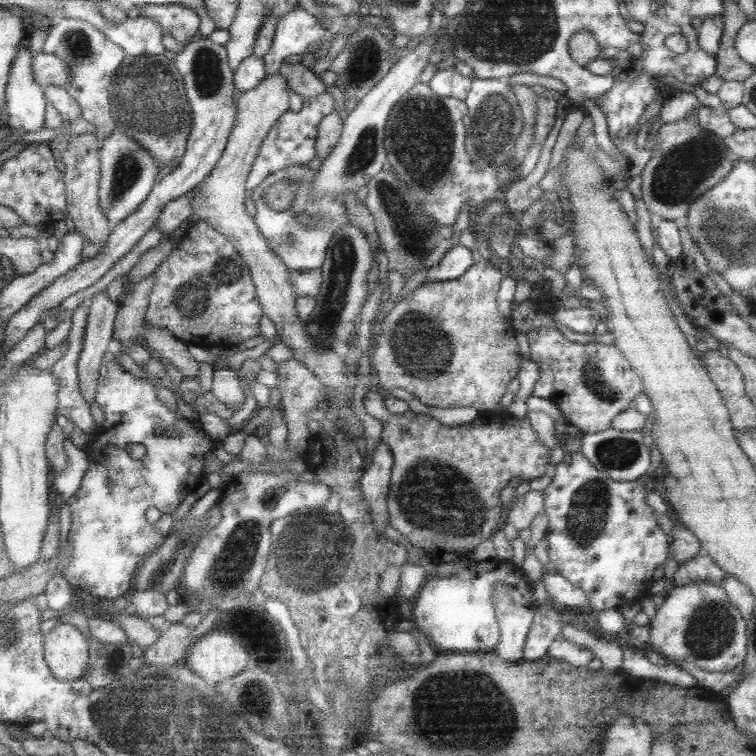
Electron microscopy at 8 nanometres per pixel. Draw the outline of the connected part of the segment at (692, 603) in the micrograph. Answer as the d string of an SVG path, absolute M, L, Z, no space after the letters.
M685 583L664 593L659 608L655 608L653 618L648 620L649 640L647 645L654 651L663 654L669 663L689 662L707 672L731 671L740 664L746 655L746 622L741 613L726 597L721 585L713 583Z

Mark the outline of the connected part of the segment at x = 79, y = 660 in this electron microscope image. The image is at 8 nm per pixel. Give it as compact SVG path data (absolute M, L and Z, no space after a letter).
M58 623L46 638L44 655L52 673L66 683L83 679L89 670L90 645L81 630L69 623Z

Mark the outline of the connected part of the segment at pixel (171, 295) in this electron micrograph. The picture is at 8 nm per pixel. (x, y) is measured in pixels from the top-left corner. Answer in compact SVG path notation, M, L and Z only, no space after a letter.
M201 220L195 222L155 274L156 283L150 292L146 312L147 327L155 325L166 328L182 341L205 348L216 346L229 349L234 345L242 347L245 340L257 339L257 336L260 336L259 324L264 309L257 299L252 273L232 241L224 233L213 228L213 225Z

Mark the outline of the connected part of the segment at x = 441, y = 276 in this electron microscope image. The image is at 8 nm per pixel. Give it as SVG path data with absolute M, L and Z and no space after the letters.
M454 244L441 256L437 264L424 272L424 282L445 282L455 280L473 264L471 252L460 244Z

